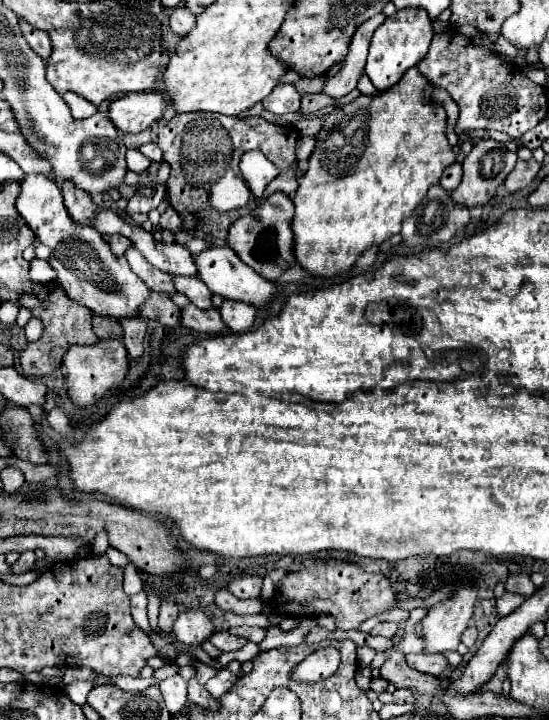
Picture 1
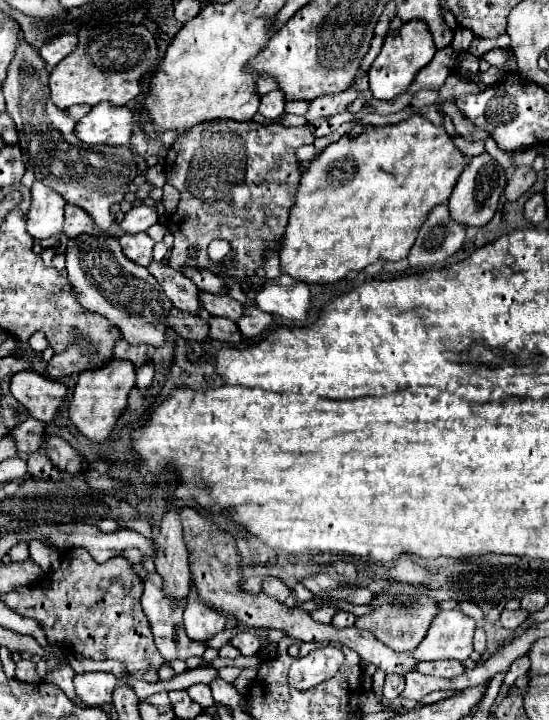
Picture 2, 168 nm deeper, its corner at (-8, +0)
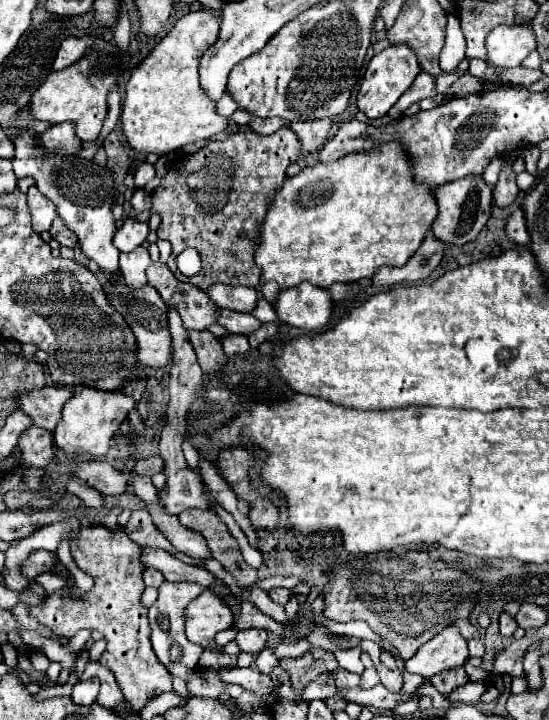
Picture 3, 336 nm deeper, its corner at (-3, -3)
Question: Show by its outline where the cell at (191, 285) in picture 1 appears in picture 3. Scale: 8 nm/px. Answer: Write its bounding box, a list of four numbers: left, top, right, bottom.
[218,309,260,333]

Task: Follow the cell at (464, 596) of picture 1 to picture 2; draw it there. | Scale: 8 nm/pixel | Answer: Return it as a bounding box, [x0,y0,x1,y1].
[415,610,475,660]

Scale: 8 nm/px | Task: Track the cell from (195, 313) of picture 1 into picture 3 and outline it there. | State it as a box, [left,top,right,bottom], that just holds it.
[220,333,250,355]

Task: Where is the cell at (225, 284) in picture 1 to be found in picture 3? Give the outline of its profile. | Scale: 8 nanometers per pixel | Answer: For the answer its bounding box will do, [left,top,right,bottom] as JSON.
[274,283,332,331]

